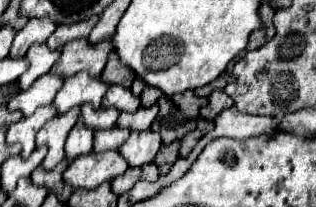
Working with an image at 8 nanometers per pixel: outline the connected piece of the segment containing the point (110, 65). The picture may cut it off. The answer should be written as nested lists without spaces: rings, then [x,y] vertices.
[[[112,51],[110,53],[110,57],[108,57],[108,63],[106,63],[106,67],[104,67],[104,71],[102,71],[102,81],[106,81],[106,83],[116,83],[116,85],[122,85],[122,87],[126,87],[126,89],[130,89],[132,85],[132,81],[136,79],[136,75],[134,75],[134,71],[132,69],[128,69],[126,71],[126,67],[120,63],[120,59],[118,59],[118,55]]]

